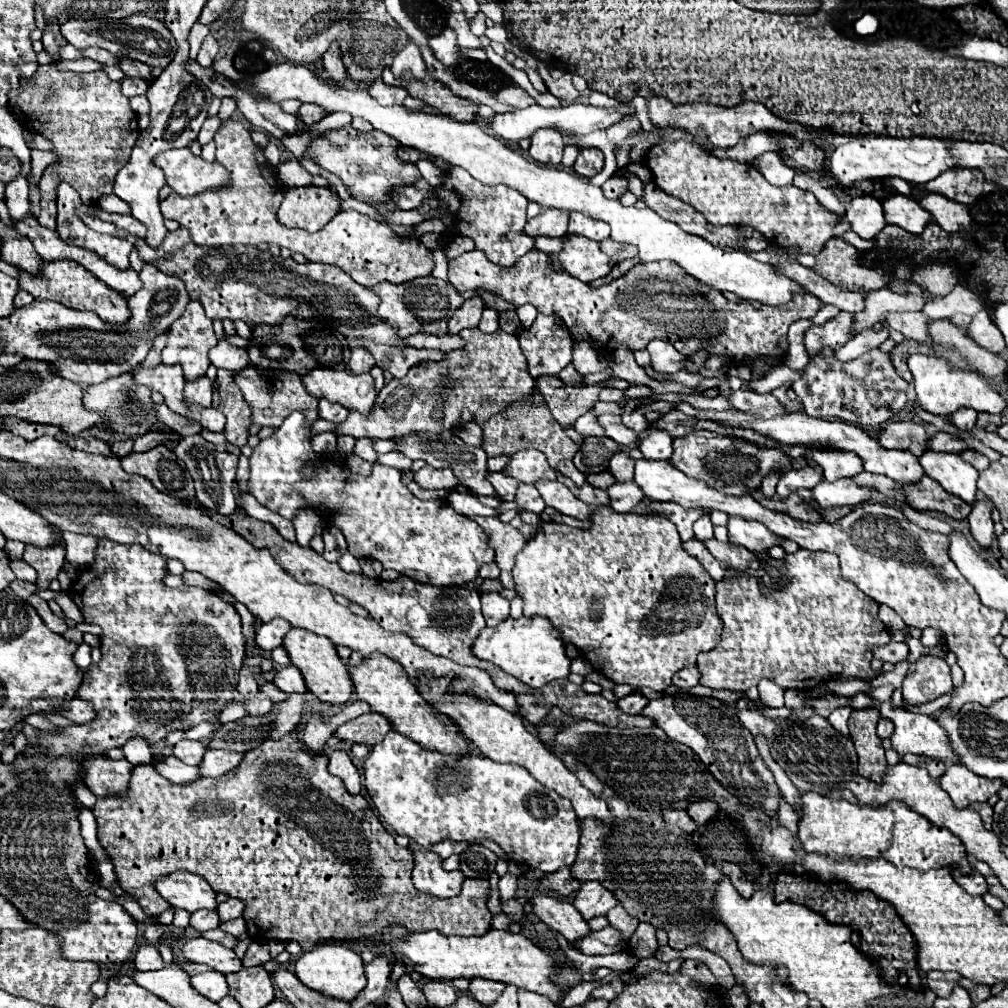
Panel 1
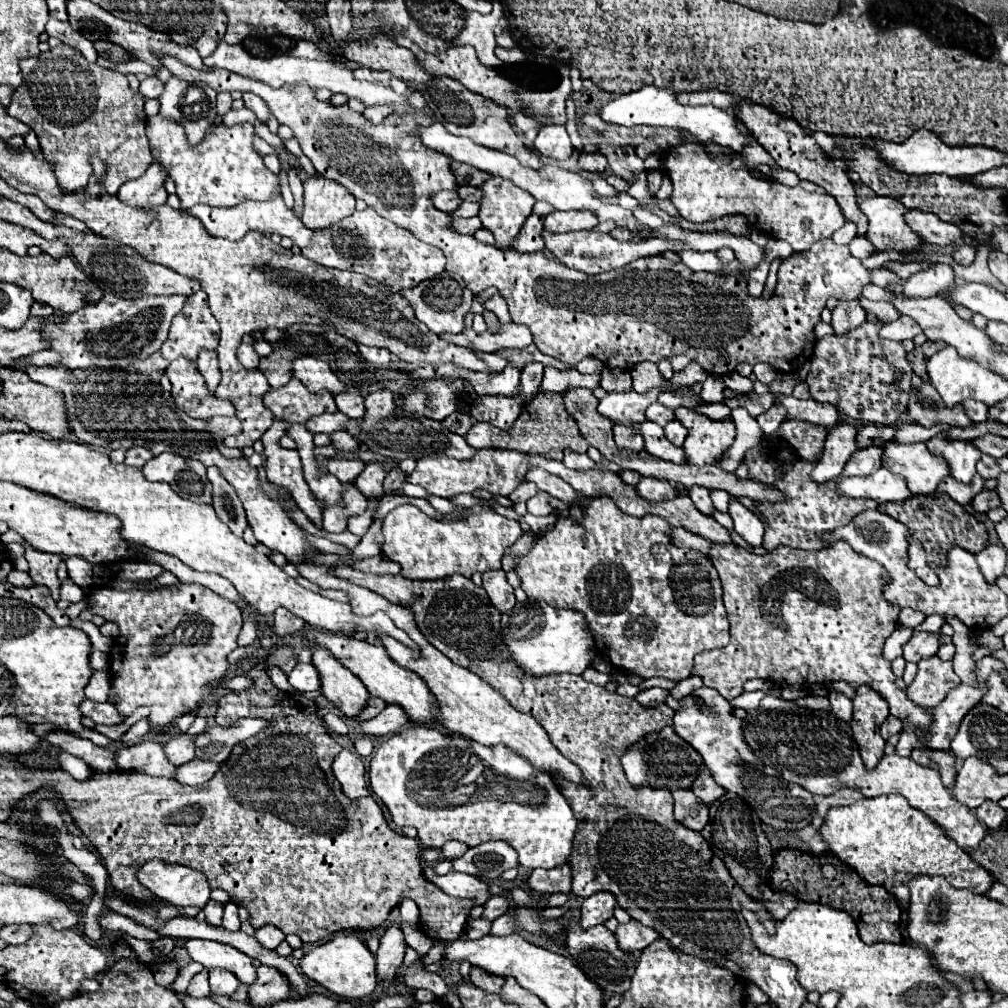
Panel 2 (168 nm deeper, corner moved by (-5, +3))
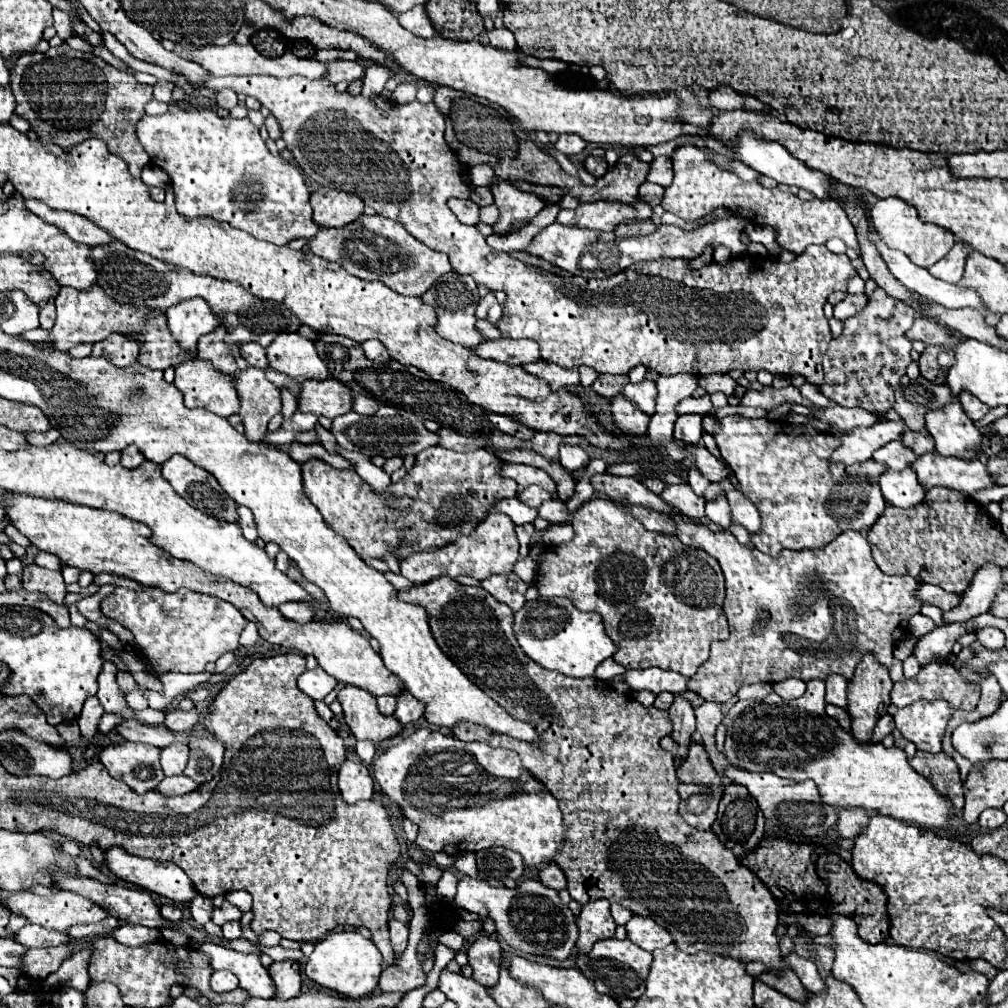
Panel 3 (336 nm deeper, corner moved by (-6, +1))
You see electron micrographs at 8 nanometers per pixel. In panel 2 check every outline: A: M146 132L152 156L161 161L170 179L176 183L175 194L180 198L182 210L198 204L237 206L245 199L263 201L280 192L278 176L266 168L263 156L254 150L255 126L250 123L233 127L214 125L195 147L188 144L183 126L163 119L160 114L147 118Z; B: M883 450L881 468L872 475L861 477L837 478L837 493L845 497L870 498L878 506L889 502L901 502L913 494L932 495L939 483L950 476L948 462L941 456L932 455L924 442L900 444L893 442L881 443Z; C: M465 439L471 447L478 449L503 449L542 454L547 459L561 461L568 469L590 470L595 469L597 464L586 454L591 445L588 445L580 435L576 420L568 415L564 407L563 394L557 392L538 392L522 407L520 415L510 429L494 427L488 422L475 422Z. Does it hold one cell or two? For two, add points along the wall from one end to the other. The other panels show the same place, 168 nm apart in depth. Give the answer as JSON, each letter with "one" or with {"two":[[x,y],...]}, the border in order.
{"A":"one","B":{"two":[[881,468],[884,467],[898,474],[913,493]]},"C":{"two":[[585,454],[567,448],[563,452],[561,460]]}}

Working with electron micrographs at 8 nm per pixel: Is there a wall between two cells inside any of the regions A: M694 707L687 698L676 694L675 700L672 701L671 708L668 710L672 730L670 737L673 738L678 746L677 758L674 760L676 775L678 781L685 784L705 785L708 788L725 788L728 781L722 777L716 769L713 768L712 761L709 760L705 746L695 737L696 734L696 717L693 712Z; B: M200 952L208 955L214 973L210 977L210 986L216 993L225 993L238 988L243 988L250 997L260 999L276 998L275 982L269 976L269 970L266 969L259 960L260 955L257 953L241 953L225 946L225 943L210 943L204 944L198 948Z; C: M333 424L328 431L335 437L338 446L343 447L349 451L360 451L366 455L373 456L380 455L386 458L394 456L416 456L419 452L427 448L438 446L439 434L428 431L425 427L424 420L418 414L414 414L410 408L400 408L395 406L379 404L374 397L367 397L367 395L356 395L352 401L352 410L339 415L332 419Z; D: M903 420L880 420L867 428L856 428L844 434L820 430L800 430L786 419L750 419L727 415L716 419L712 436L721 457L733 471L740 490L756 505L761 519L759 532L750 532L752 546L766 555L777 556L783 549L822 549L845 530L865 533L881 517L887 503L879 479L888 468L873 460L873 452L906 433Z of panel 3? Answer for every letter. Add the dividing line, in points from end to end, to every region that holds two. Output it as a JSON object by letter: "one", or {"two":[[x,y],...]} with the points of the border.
{"A":{"two":[[695,737],[688,744],[687,753],[680,761],[681,763],[677,769]]},"B":{"two":[[214,970],[229,970],[236,977],[238,987]]},"C":{"two":[[380,404],[376,411],[370,415],[364,415],[351,410]]},"D":{"two":[[834,432],[840,442],[830,456],[834,463],[852,464],[871,458]]}}

